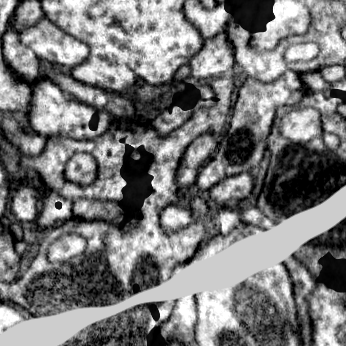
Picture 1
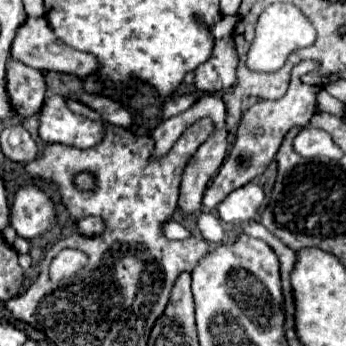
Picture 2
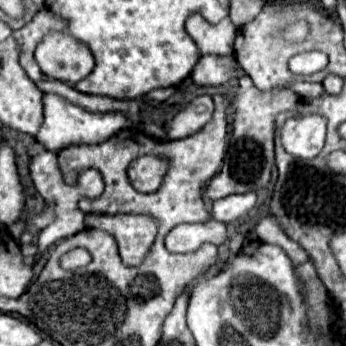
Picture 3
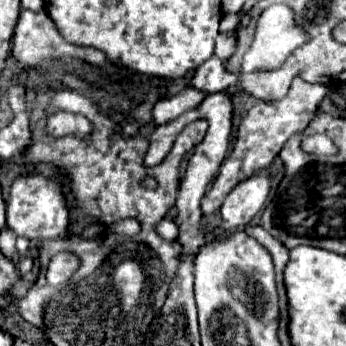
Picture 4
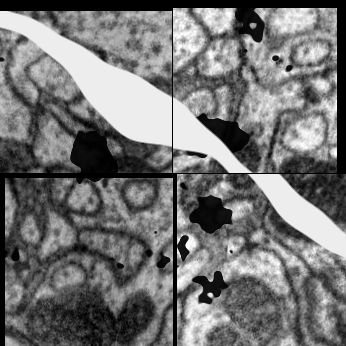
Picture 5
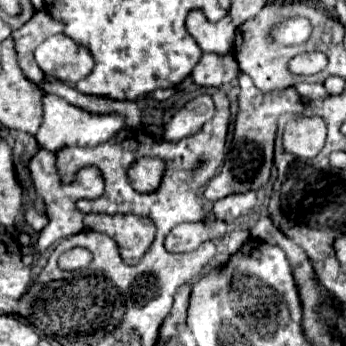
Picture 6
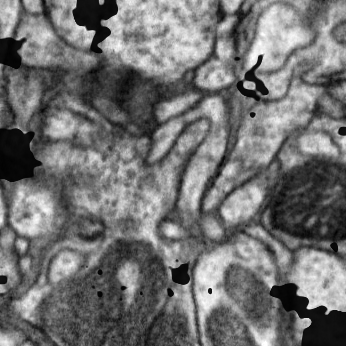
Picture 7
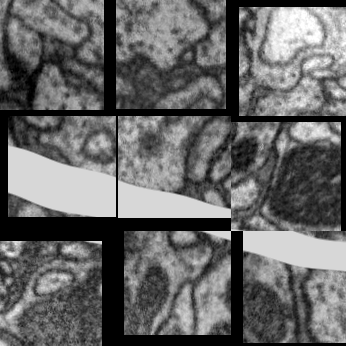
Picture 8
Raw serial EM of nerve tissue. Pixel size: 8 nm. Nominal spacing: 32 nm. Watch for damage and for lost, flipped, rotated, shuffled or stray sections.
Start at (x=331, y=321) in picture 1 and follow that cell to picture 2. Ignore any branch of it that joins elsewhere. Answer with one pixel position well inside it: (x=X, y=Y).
(x=331, y=319)

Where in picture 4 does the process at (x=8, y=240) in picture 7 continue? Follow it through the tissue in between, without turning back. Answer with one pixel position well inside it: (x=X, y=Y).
(x=7, y=238)

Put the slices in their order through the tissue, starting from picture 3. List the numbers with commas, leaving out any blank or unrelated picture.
3, 6, 5, 1, 8, 2, 7, 4

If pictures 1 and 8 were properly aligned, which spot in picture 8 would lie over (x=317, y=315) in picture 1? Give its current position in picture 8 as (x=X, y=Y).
(x=318, y=297)

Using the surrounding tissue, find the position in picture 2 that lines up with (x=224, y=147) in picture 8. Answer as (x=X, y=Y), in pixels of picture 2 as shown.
(x=218, y=172)

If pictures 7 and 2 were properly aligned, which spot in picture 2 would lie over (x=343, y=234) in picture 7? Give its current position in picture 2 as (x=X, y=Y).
(x=343, y=234)

